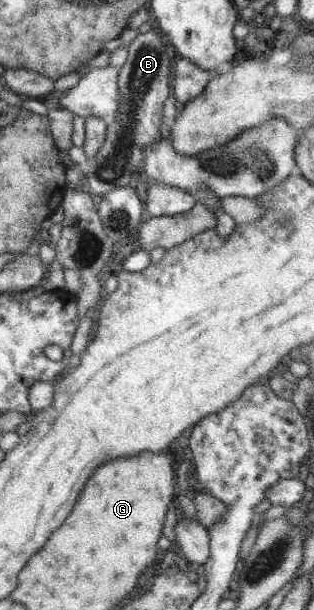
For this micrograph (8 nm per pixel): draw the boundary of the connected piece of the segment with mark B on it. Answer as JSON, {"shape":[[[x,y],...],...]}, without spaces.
{"shape":[[[154,29],[138,33],[127,51],[127,62],[119,69],[118,75],[118,112],[107,126],[106,140],[101,149],[82,166],[89,192],[95,195],[102,196],[115,188],[129,186],[131,176],[140,171],[145,159],[142,149],[162,139],[161,117],[163,103],[171,95],[173,57]]]}

